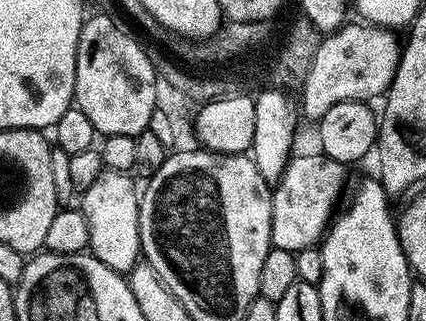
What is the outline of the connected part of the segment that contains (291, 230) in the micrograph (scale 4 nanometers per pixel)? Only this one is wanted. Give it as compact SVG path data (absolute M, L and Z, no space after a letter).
M295 154L289 159L283 176L272 189L272 247L297 253L318 245L336 211L345 182L346 167L325 155Z

